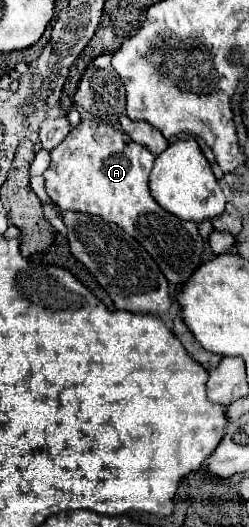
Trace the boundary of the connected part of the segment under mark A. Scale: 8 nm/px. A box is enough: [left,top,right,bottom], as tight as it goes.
[44,120,204,286]

